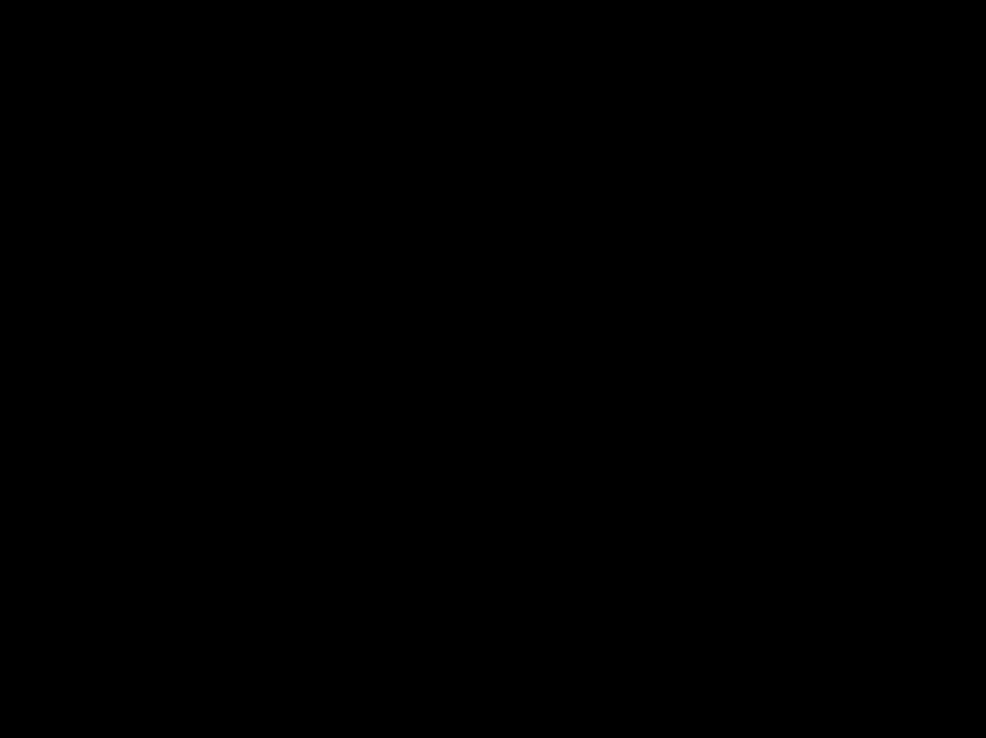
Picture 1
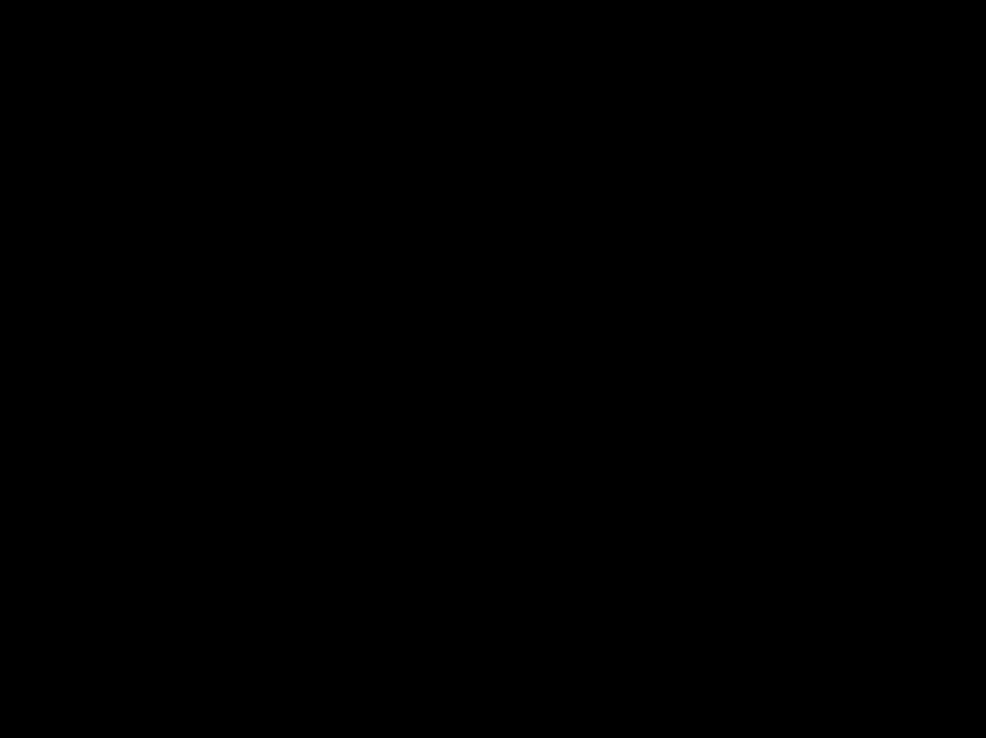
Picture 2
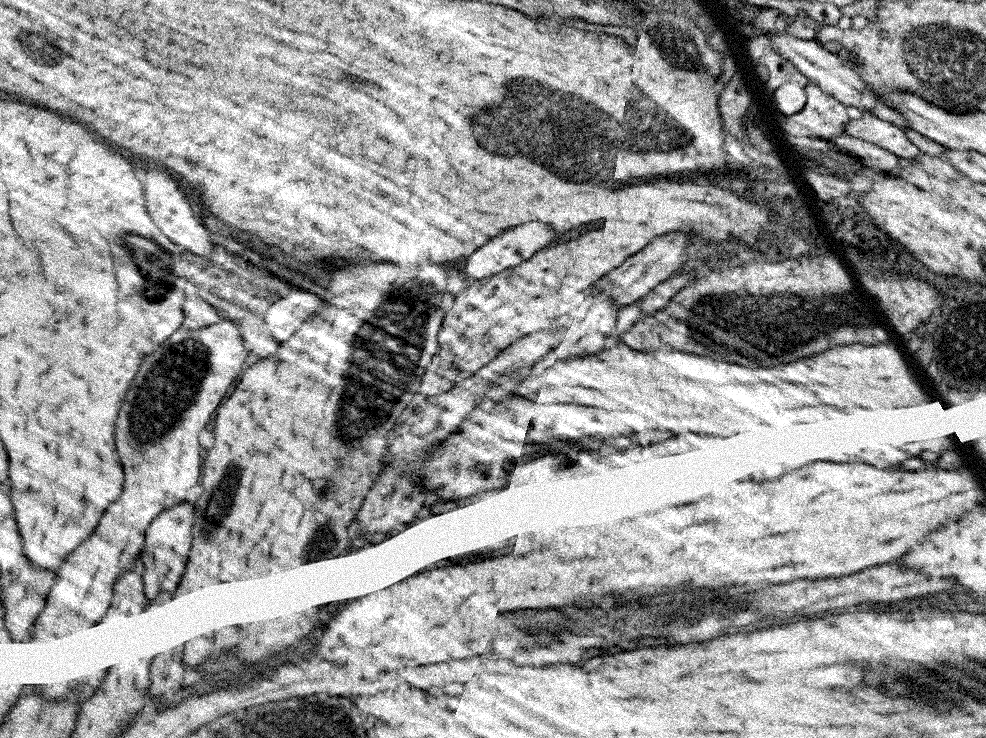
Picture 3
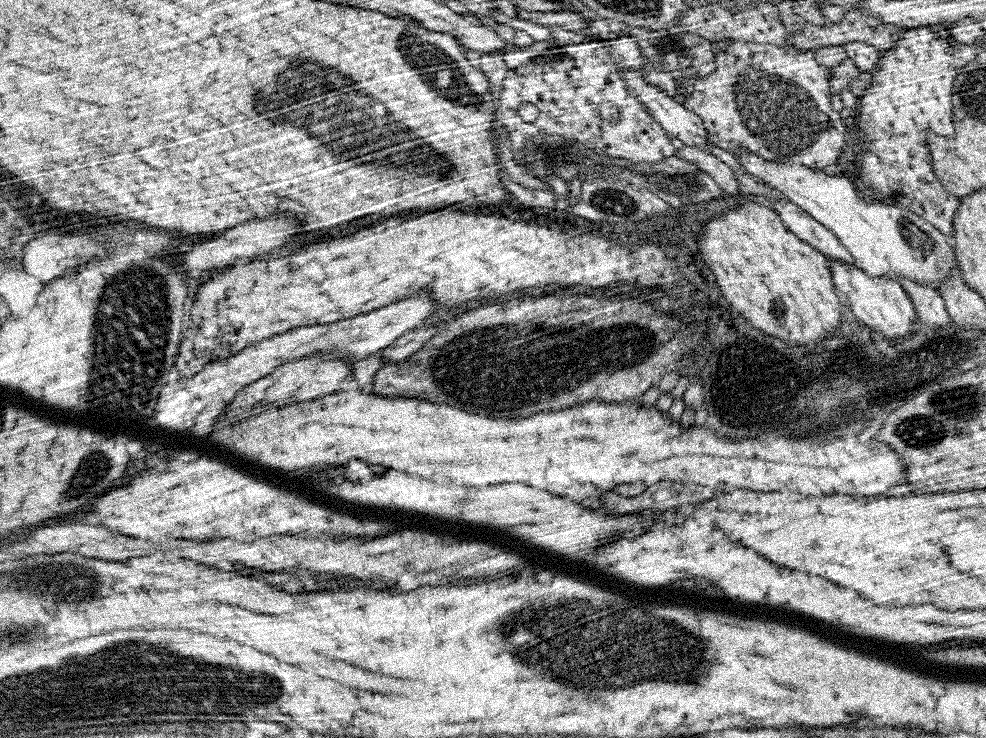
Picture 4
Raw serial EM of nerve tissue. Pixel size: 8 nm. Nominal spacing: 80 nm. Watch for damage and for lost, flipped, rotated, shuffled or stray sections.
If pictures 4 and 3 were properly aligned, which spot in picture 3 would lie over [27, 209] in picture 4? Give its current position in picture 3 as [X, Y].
[268, 271]

